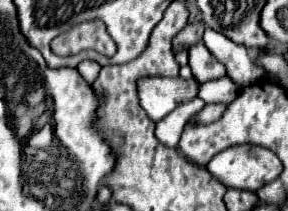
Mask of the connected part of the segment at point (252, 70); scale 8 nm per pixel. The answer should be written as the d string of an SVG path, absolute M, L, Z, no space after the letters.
M205 29L203 43L217 59L221 59L223 65L227 65L227 77L231 77L241 87L249 87L265 75L265 71L257 67L253 59L249 59L249 51L229 41L225 35L213 29Z

